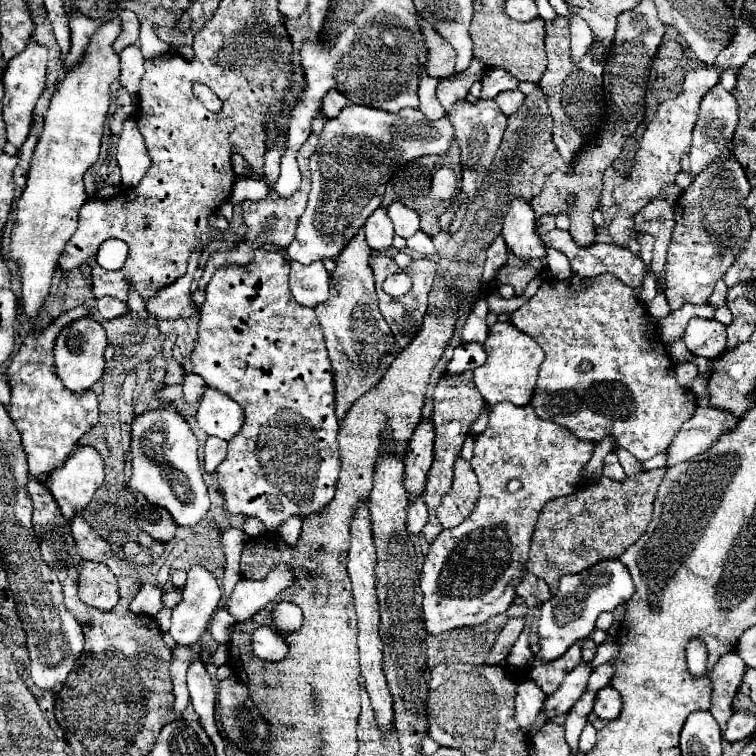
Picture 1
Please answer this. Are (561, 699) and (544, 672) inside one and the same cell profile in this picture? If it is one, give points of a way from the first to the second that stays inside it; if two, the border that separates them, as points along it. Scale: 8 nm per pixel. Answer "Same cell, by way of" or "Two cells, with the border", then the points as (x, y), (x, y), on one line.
Two cells, with the border (548, 696), (552, 695), (561, 686), (564, 678), (582, 662)

